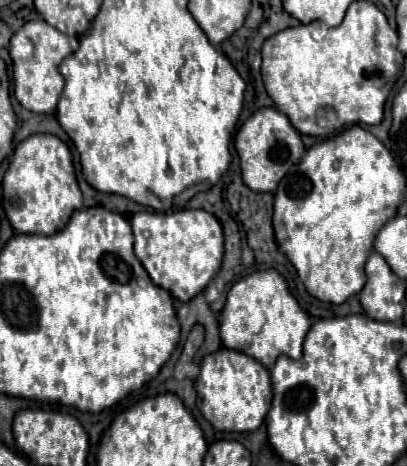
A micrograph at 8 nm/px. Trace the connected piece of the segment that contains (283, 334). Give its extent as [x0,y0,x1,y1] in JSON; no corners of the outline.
[220,269,312,369]

